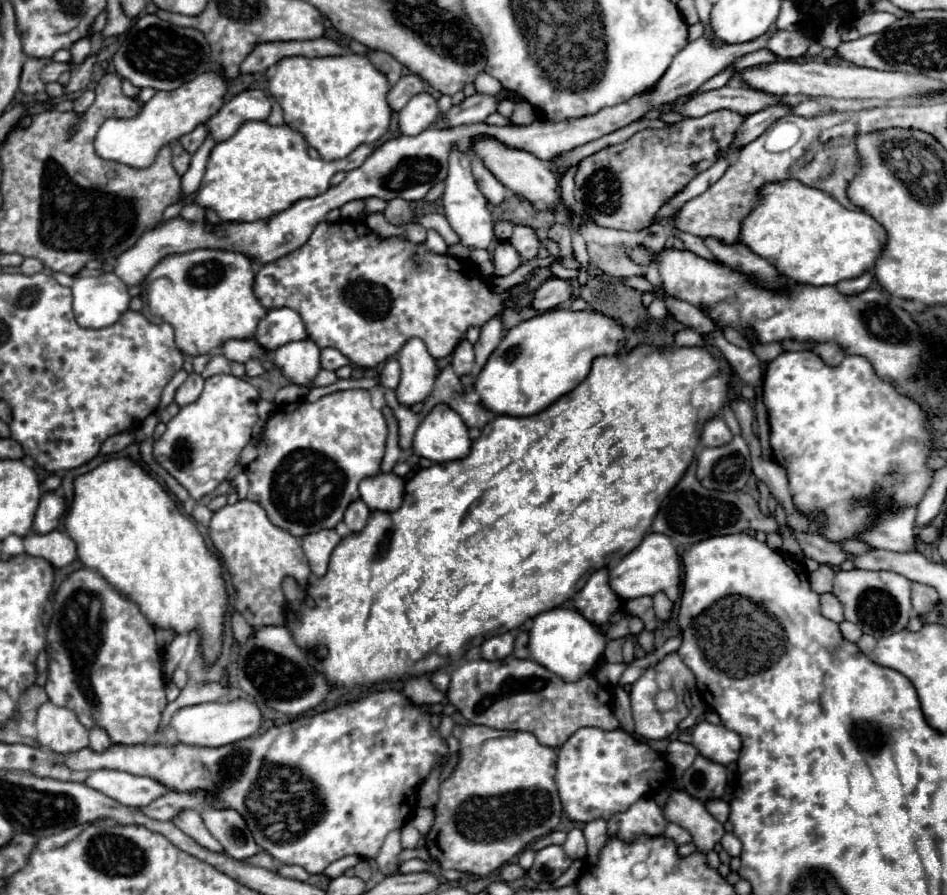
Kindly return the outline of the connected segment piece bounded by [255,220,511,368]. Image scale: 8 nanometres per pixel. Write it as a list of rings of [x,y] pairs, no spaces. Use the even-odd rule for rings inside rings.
[[[321,222],[309,240],[283,258],[263,264],[255,278],[257,300],[267,308],[287,306],[301,314],[309,338],[321,348],[337,348],[355,366],[375,368],[397,354],[409,338],[421,338],[429,354],[439,360],[449,356],[461,342],[469,326],[483,326],[511,298],[511,290],[495,292],[473,266],[447,254],[429,252],[425,244],[413,244],[407,238],[381,238],[375,232],[355,228],[351,222]]]

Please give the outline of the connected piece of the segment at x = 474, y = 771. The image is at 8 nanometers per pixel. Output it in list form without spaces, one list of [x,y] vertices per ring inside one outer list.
[[[455,724],[453,734],[461,742],[461,758],[453,776],[441,782],[441,798],[433,806],[433,838],[427,840],[427,848],[445,870],[487,876],[489,872],[497,870],[513,856],[529,848],[531,842],[555,830],[555,826],[559,824],[563,812],[555,786],[557,752],[549,746],[539,744],[531,732],[491,730],[487,726]]]

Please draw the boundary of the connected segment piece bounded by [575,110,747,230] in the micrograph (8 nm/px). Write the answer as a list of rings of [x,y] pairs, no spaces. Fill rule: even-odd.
[[[715,110],[701,118],[683,118],[681,122],[669,124],[657,130],[641,130],[633,134],[627,142],[617,146],[607,146],[577,164],[575,172],[575,200],[583,204],[587,216],[603,226],[603,228],[619,228],[619,230],[643,230],[653,224],[653,216],[679,190],[683,190],[697,174],[705,172],[717,162],[717,152],[731,146],[735,140],[735,130],[743,124],[743,114],[735,114],[733,110]]]

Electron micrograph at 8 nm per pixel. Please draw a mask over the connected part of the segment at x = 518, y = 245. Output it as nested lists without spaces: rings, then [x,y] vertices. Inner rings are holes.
[[[515,226],[511,238],[509,238],[509,244],[519,252],[521,258],[525,260],[531,260],[537,256],[539,248],[541,248],[541,242],[537,238],[537,230],[529,228],[529,226]]]

